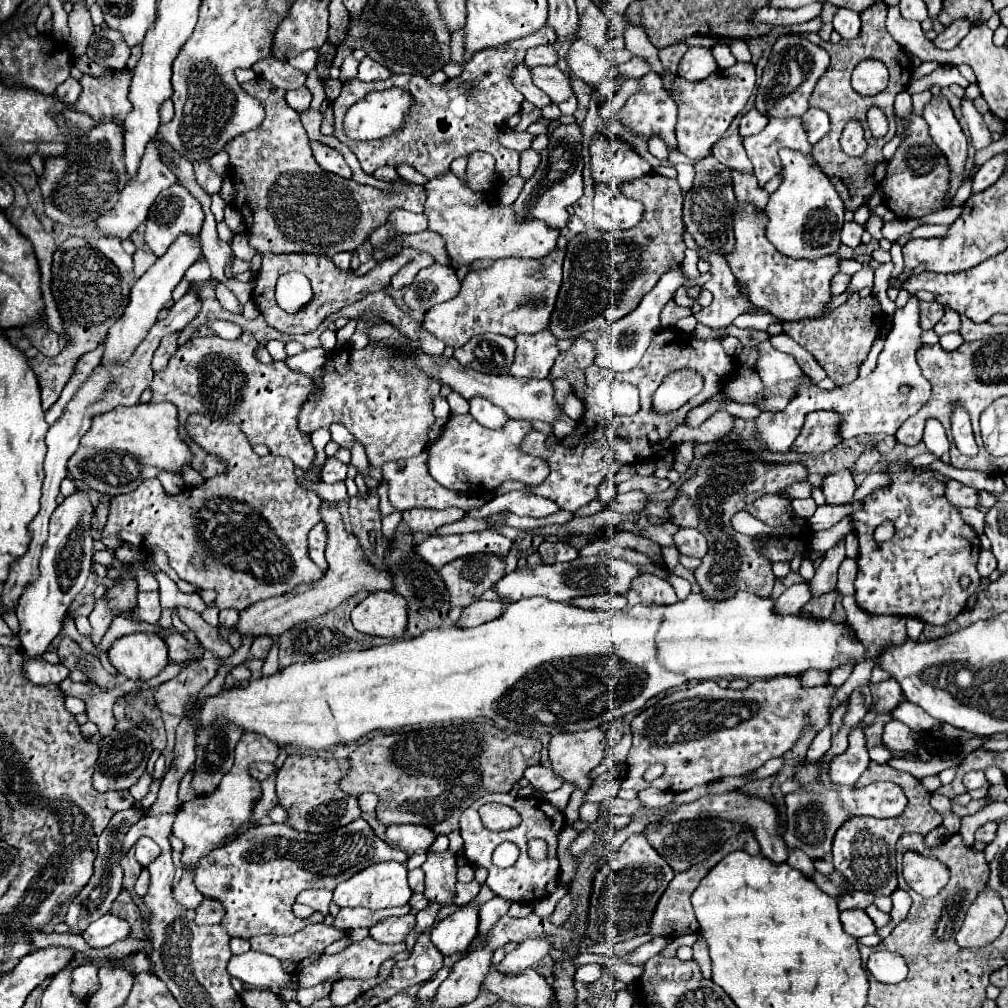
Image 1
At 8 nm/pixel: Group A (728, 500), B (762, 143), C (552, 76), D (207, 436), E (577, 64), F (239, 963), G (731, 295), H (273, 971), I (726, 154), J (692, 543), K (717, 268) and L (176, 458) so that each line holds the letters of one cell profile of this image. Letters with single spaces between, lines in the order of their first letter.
A
B
C
D
E
F H
G K
I
J
L

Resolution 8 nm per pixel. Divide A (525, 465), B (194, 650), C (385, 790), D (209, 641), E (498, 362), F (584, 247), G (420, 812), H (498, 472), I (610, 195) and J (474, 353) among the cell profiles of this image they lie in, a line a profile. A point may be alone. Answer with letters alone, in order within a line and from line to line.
A H
B
C G
D
E J
F
I

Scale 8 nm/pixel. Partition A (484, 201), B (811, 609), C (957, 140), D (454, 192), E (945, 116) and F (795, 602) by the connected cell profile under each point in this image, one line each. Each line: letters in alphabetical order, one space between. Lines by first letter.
A D
B
C E
F

